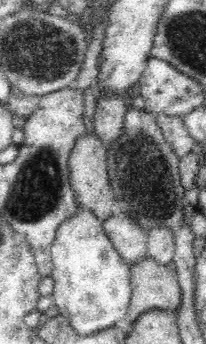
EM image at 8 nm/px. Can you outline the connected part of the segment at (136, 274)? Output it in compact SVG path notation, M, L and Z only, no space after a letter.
M146 254L140 262L130 264L131 300L126 321L133 325L145 313L157 309L177 312L183 302L183 288L174 272Z

